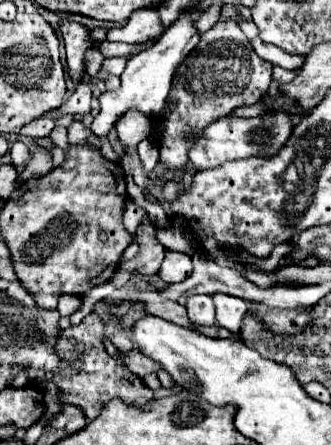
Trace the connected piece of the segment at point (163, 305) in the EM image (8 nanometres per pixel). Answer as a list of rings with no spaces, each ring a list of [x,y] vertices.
[[[150,290],[150,292],[142,292],[138,294],[136,298],[132,298],[134,302],[142,300],[146,302],[146,312],[154,314],[154,316],[160,316],[168,322],[174,322],[178,326],[186,326],[186,328],[196,328],[196,324],[190,322],[188,314],[186,314],[186,308],[174,300],[160,300],[160,296],[156,296],[156,290]]]

